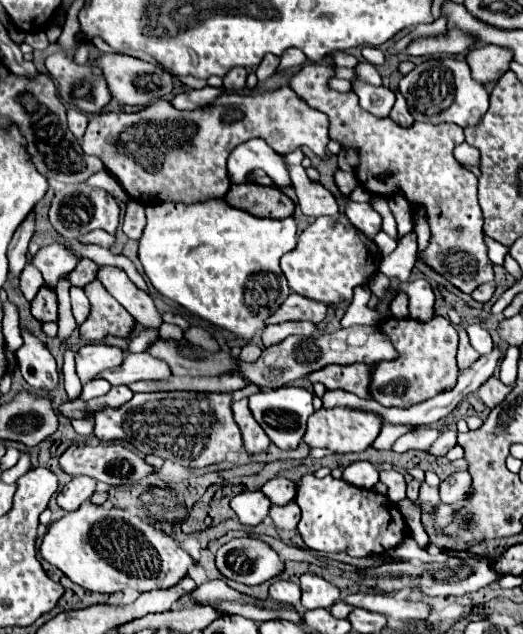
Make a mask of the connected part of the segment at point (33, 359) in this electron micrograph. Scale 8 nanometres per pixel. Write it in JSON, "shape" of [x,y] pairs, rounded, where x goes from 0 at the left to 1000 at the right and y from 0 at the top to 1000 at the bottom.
{"shape":[[[38,522],[46,541],[31,554],[31,573],[54,607],[65,614],[107,614],[115,591],[99,557],[57,522]]]}

